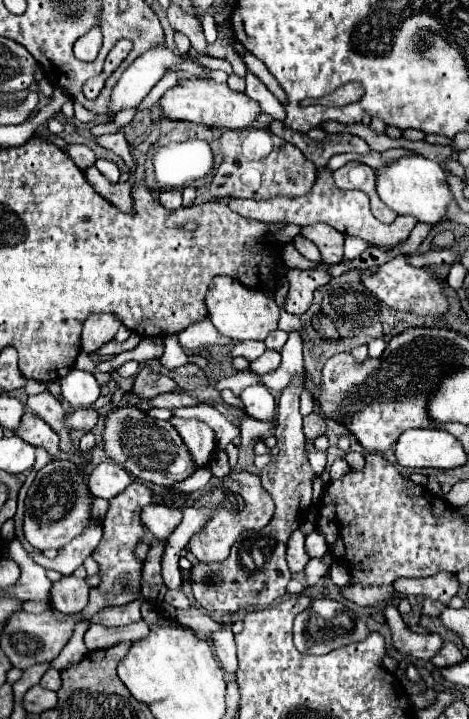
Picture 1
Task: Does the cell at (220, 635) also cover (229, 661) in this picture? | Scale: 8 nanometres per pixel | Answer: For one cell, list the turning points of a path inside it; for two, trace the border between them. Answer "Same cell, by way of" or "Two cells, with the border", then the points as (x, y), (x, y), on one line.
Same cell, by way of (228, 648)

